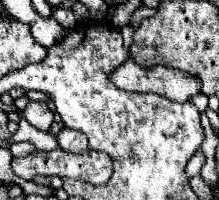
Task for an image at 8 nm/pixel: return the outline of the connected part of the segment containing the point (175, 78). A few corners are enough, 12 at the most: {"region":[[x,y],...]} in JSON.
{"region":[[126,60],[110,74],[116,88],[172,102],[202,94],[202,84],[164,66]]}

